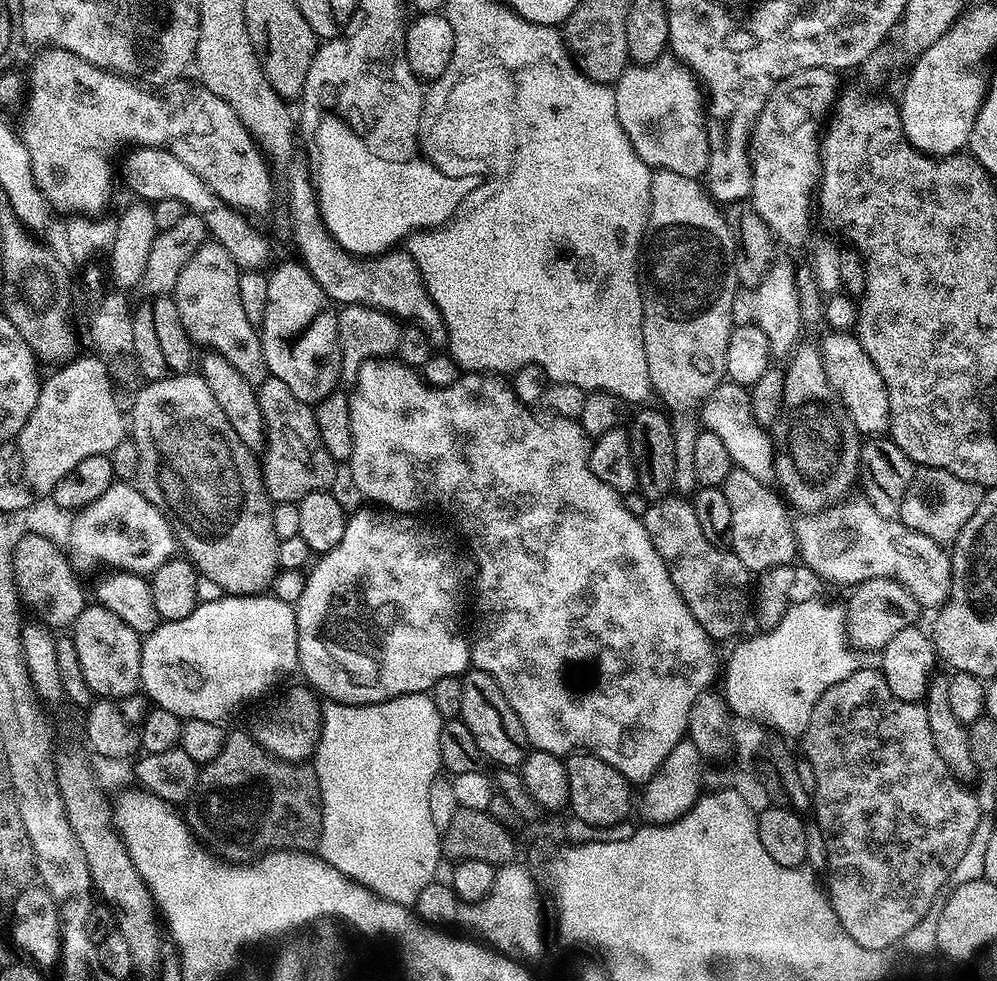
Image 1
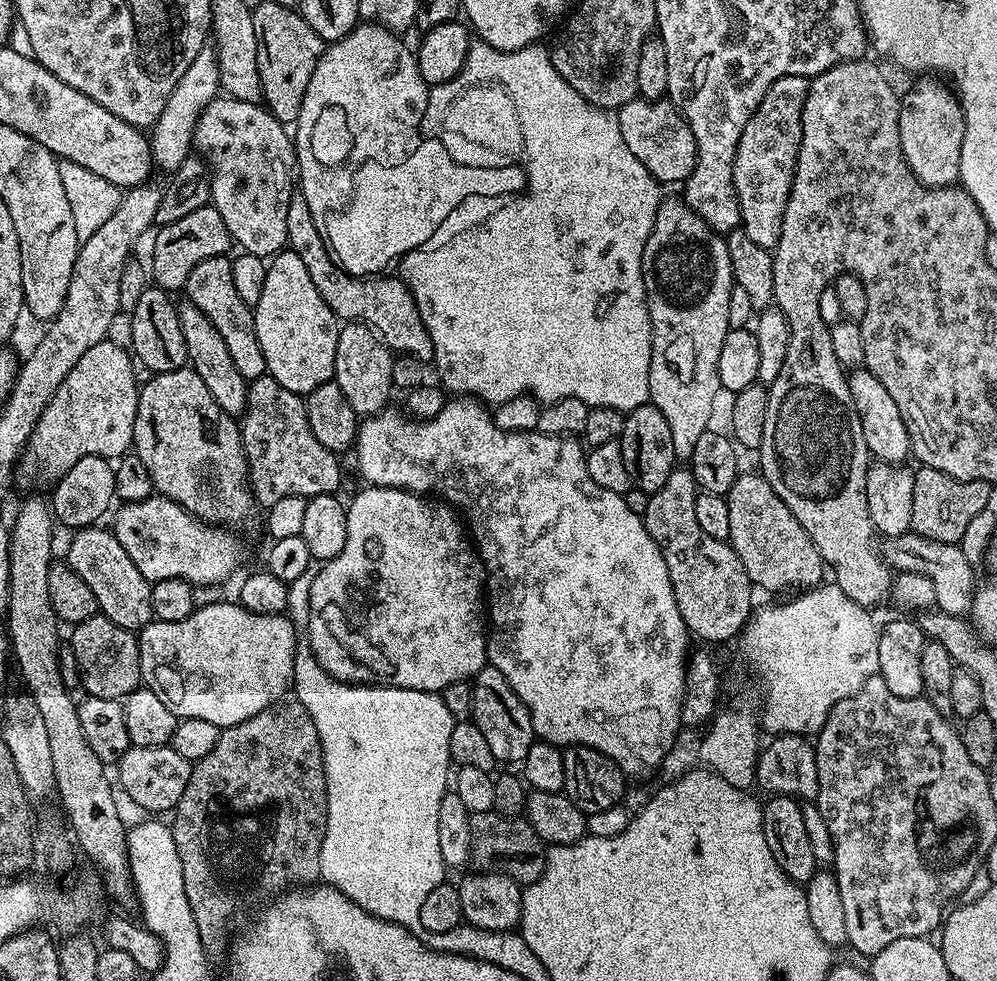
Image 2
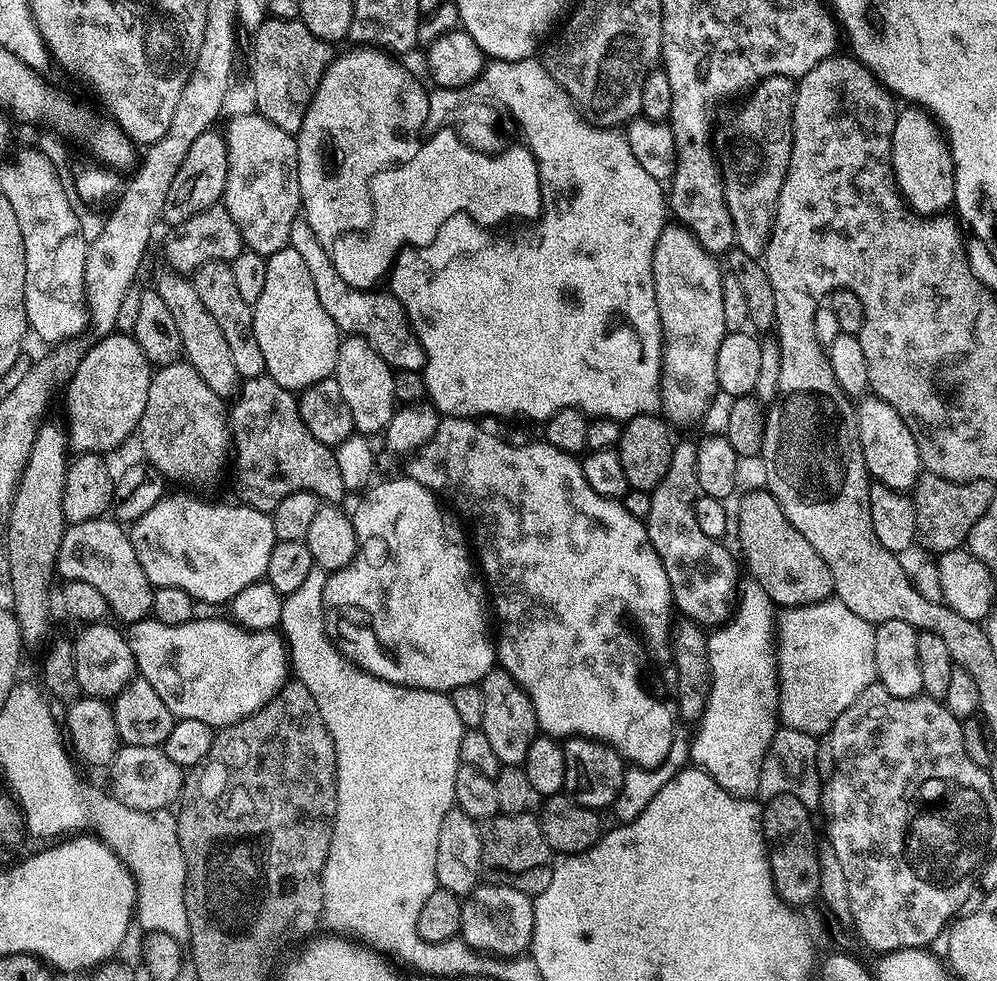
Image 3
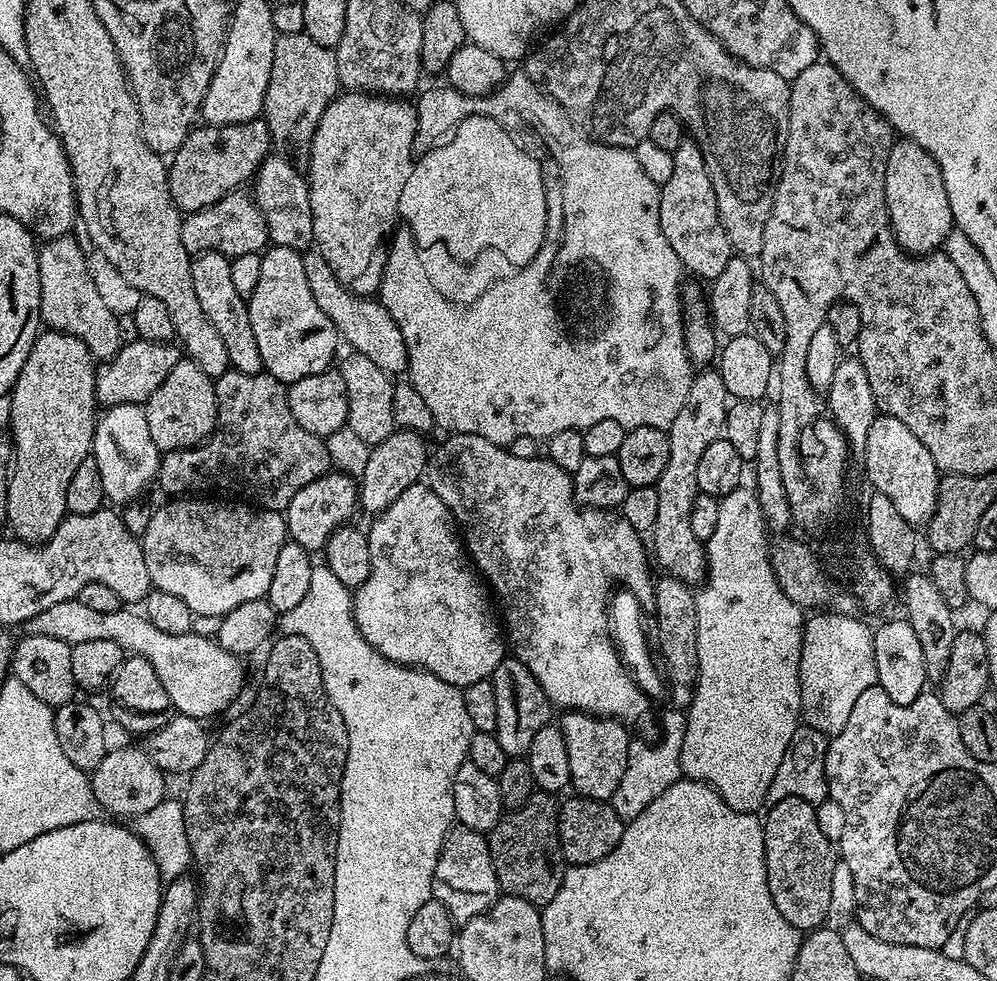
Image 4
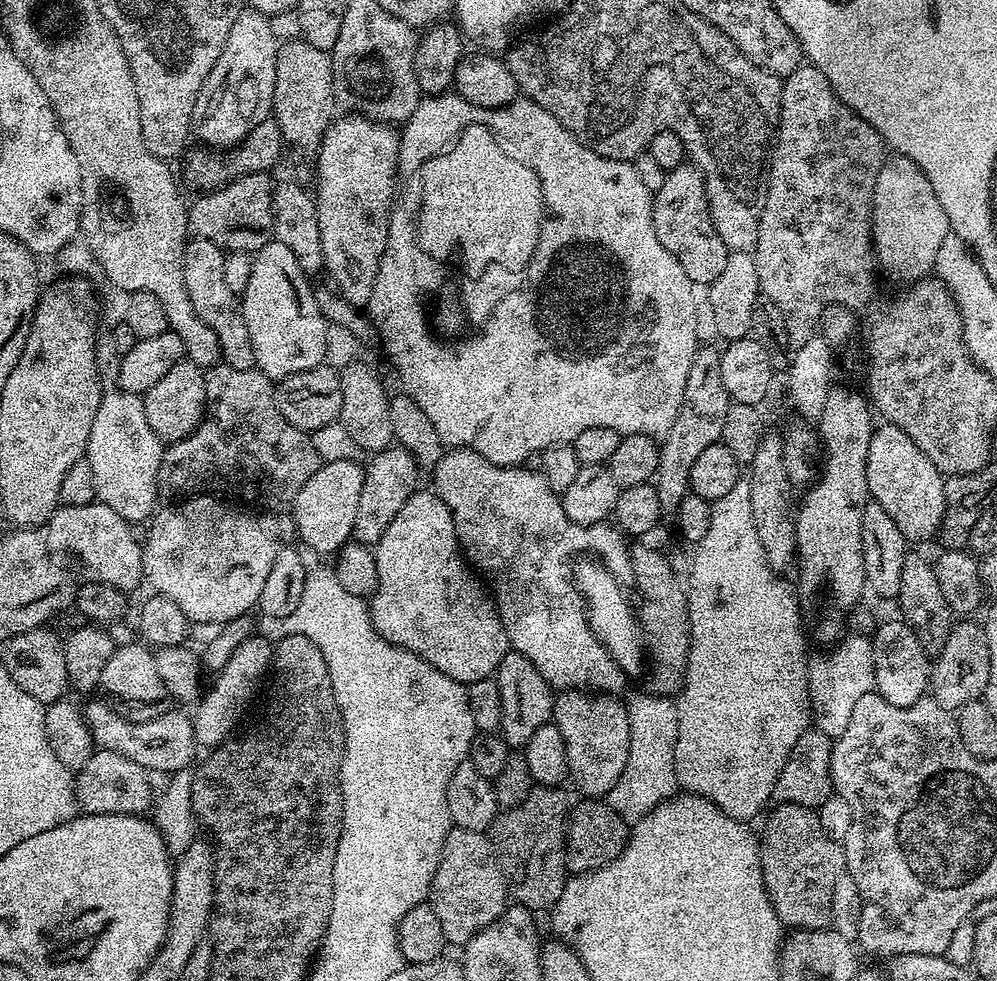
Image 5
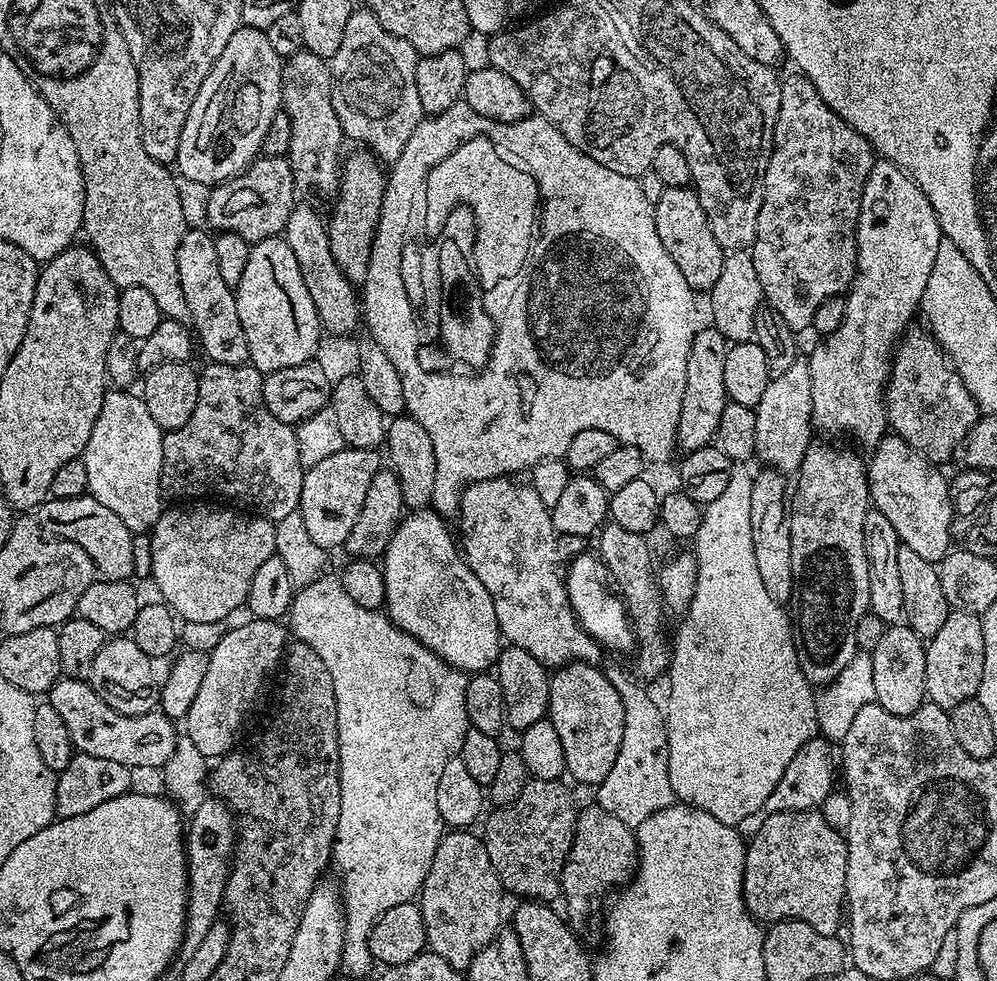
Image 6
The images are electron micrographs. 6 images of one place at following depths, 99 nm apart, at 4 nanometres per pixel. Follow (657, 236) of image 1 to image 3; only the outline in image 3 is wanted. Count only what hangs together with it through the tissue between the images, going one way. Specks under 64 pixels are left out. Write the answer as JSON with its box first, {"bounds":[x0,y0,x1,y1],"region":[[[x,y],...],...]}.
{"bounds":[654,226,726,421],"region":[[[683,226],[665,227],[664,233],[658,238],[658,242],[654,248],[654,290],[658,298],[658,314],[662,322],[662,330],[664,331],[664,366],[660,375],[660,400],[662,403],[662,412],[669,421],[675,420],[694,420],[702,415],[704,411],[712,404],[712,399],[718,396],[718,346],[722,346],[722,338],[726,335],[724,327],[724,319],[722,318],[722,268],[718,265],[717,257],[711,252],[705,251],[700,243],[694,239],[692,233]]]}

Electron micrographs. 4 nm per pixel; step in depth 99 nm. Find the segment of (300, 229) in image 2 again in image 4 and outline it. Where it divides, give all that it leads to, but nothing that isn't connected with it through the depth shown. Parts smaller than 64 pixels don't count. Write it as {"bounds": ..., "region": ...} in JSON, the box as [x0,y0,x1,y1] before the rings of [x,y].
{"bounds":[303,250,408,374],"region":[[[315,250],[303,253],[304,265],[306,266],[306,282],[310,282],[310,294],[314,294],[314,302],[322,309],[322,314],[334,322],[337,337],[349,344],[352,352],[362,354],[374,362],[383,372],[389,374],[407,373],[408,351],[406,342],[402,338],[402,330],[398,330],[398,322],[390,318],[390,310],[380,304],[379,299],[371,296],[355,296],[350,290],[338,282],[334,270],[322,258],[322,254]]]}

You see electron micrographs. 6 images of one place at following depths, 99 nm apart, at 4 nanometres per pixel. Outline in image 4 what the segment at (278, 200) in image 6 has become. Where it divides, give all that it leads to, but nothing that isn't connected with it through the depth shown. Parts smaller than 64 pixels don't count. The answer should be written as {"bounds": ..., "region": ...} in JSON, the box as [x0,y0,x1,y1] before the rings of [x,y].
{"bounds":[182,190,269,258],"region":[[[244,190],[226,194],[220,201],[197,212],[187,213],[182,219],[182,246],[190,254],[220,252],[229,258],[242,254],[263,253],[269,247],[268,227],[255,199]]]}

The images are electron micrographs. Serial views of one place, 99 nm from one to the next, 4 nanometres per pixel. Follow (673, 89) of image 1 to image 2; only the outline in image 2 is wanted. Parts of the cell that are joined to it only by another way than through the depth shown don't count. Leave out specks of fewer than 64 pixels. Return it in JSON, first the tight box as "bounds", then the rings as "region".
{"bounds":[618,98,696,186],"region":[[[637,98],[618,109],[618,119],[622,138],[626,138],[626,146],[630,146],[630,154],[650,170],[656,181],[667,186],[679,185],[688,179],[696,165],[696,143],[675,104],[664,98],[654,101]]]}

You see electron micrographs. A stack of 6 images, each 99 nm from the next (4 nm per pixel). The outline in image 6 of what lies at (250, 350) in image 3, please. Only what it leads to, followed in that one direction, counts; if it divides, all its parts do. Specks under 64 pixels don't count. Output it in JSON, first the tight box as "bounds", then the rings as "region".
{"bounds":[178,227,247,366],"region":[[[189,227],[178,246],[178,278],[182,282],[182,294],[186,294],[186,302],[190,306],[191,327],[199,347],[200,344],[204,347],[211,363],[226,366],[247,364],[246,330],[242,330],[242,321],[238,318],[236,293],[222,279],[213,233],[204,231],[203,227]]]}

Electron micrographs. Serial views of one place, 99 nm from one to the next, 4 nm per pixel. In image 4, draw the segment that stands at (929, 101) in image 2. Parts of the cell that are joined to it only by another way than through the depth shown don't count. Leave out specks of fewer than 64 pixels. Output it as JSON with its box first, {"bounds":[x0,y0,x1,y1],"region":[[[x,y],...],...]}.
{"bounds":[884,138,954,252],"region":[[[900,138],[893,143],[892,149],[888,151],[884,189],[888,223],[892,226],[896,241],[905,252],[935,252],[954,231],[946,182],[942,182],[942,170],[935,158],[922,146],[918,146],[918,142]]]}

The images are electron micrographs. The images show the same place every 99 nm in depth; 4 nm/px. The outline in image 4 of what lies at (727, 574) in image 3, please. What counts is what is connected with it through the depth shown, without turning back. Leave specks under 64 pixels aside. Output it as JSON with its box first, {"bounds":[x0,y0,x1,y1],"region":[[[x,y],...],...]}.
{"bounds":[650,371,729,586],"region":[[[697,371],[692,378],[692,388],[686,394],[686,402],[682,402],[682,410],[678,410],[678,418],[674,418],[666,430],[670,438],[670,462],[666,462],[666,470],[662,470],[654,485],[658,494],[658,519],[650,533],[650,552],[667,575],[689,586],[703,584],[708,575],[705,541],[694,538],[694,530],[690,527],[690,506],[694,506],[698,491],[698,458],[702,458],[710,442],[723,437],[729,403],[726,382],[722,382],[719,371]]]}

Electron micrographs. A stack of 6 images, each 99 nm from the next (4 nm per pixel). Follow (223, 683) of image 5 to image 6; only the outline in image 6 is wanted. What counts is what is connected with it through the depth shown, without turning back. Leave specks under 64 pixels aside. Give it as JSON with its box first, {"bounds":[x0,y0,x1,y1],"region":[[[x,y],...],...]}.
{"bounds":[186,618,290,758],"region":[[[248,618],[237,628],[229,627],[223,638],[210,653],[209,670],[198,689],[197,697],[186,717],[187,739],[202,750],[209,758],[227,756],[237,747],[240,727],[248,716],[248,711],[256,704],[264,683],[272,671],[281,667],[290,632],[283,623],[275,620]]]}

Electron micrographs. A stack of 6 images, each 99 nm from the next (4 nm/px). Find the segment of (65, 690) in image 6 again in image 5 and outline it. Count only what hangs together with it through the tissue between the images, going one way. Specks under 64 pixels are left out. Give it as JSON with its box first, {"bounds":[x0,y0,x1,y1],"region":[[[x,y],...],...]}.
{"bounds":[82,699,197,774],"region":[[[103,699],[101,700],[92,700],[88,705],[84,704],[82,708],[84,721],[88,723],[88,729],[92,731],[92,742],[97,749],[105,748],[122,754],[126,758],[138,762],[138,766],[148,769],[152,774],[183,772],[189,767],[188,763],[192,759],[194,759],[193,761],[197,759],[196,735],[191,715],[187,711],[184,713],[169,710],[158,718],[150,718],[146,722],[130,722],[120,719],[118,713]]]}

